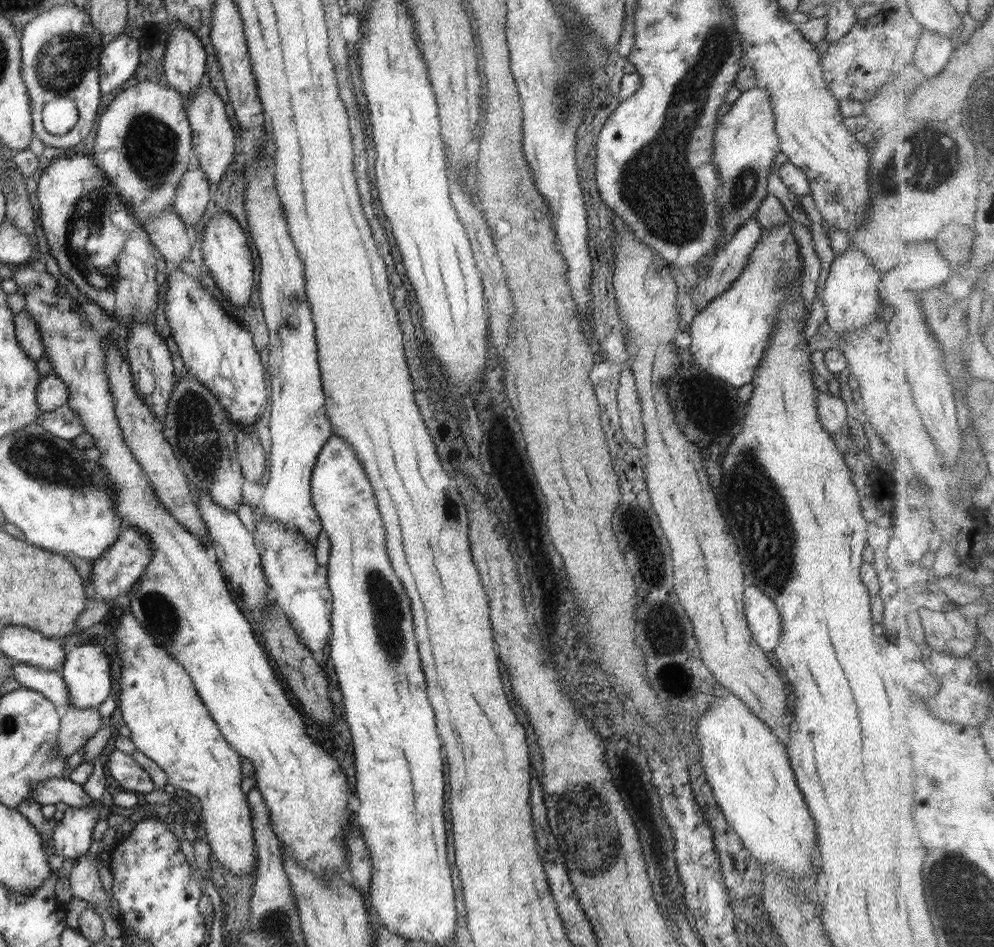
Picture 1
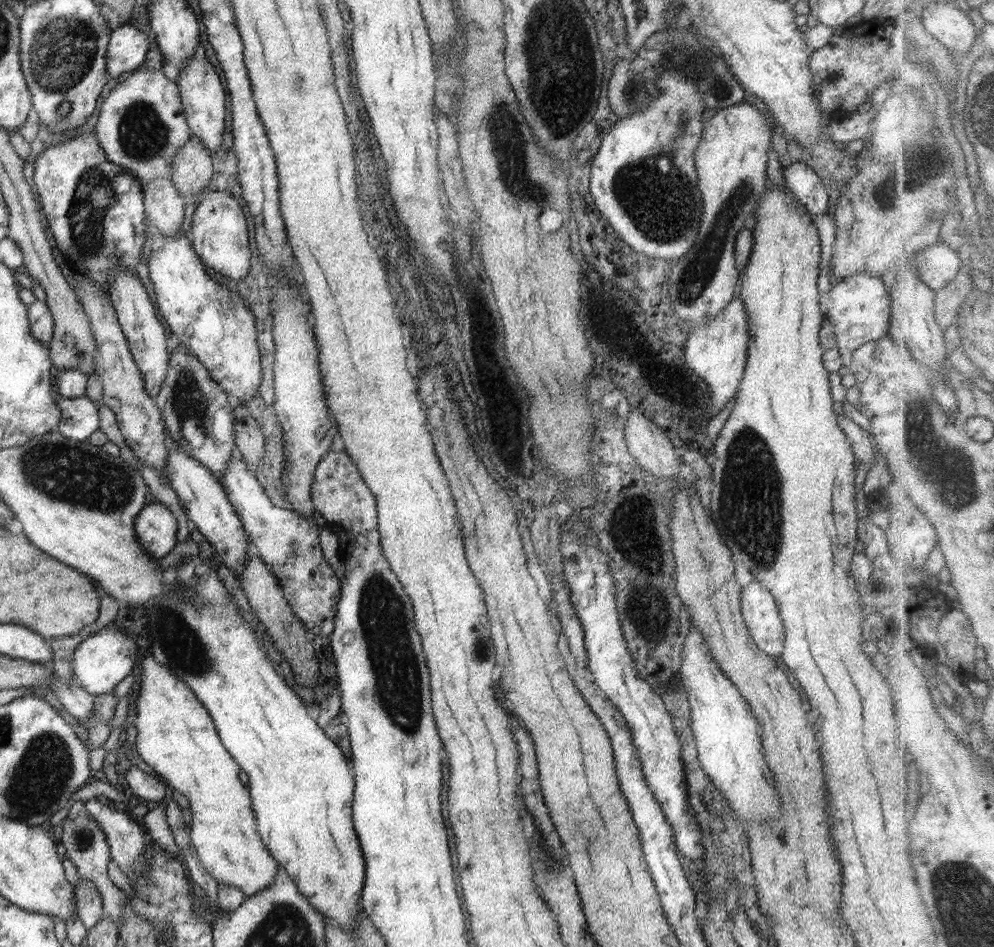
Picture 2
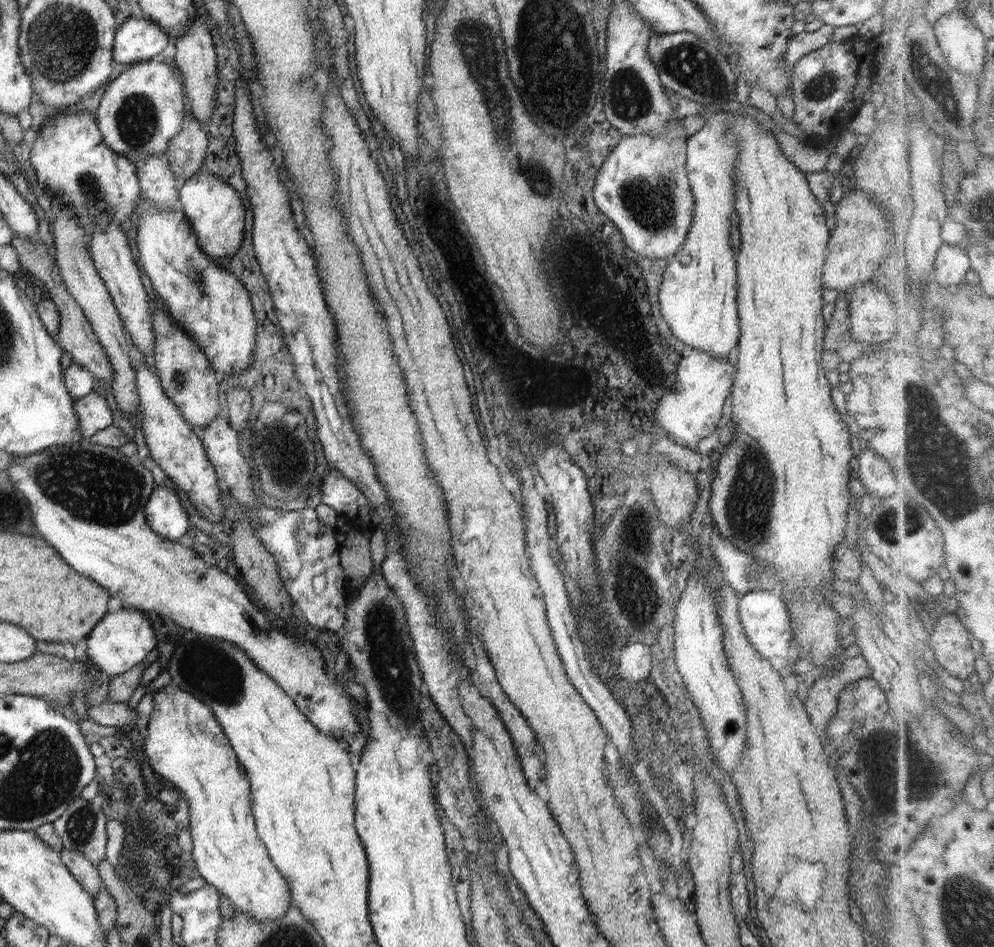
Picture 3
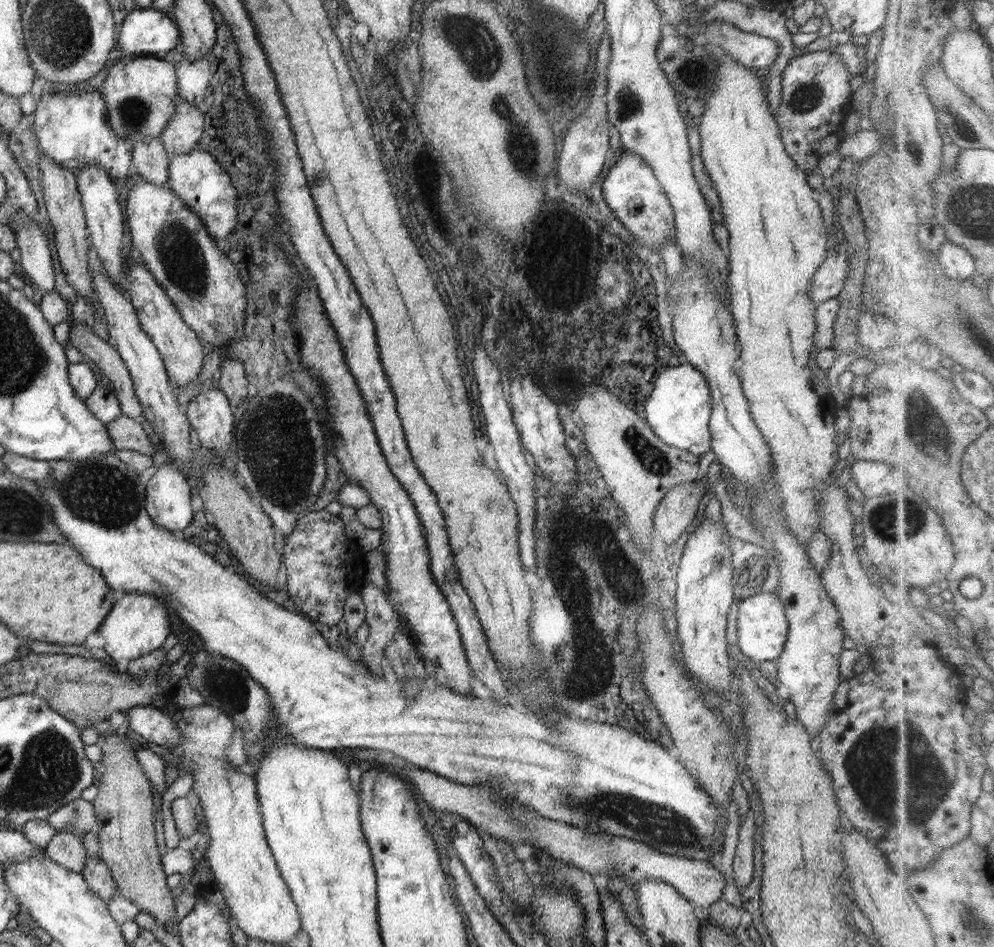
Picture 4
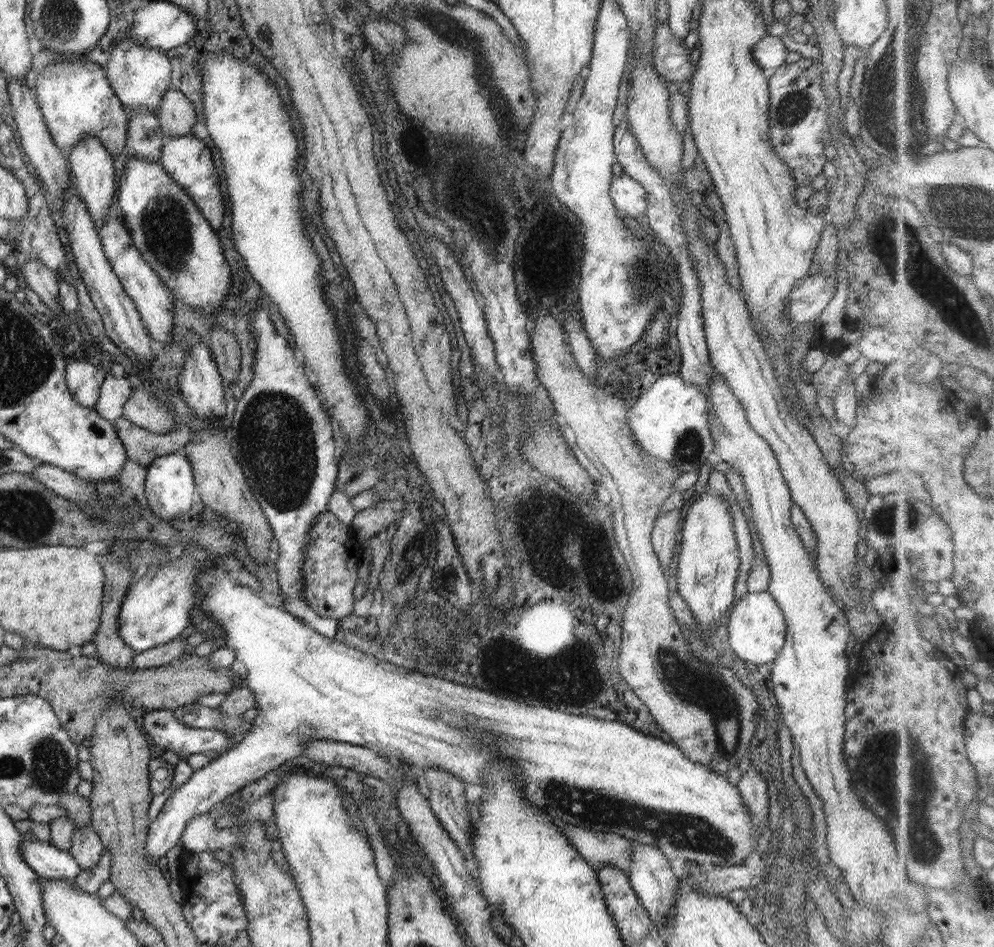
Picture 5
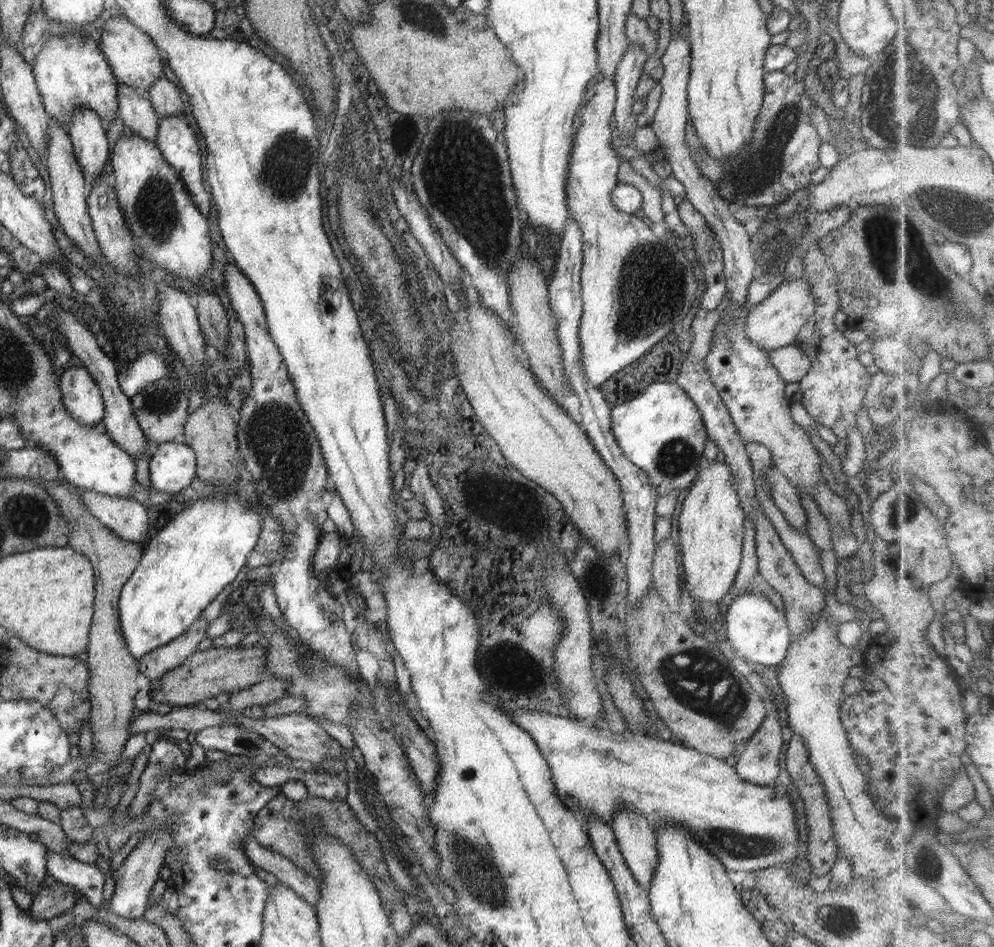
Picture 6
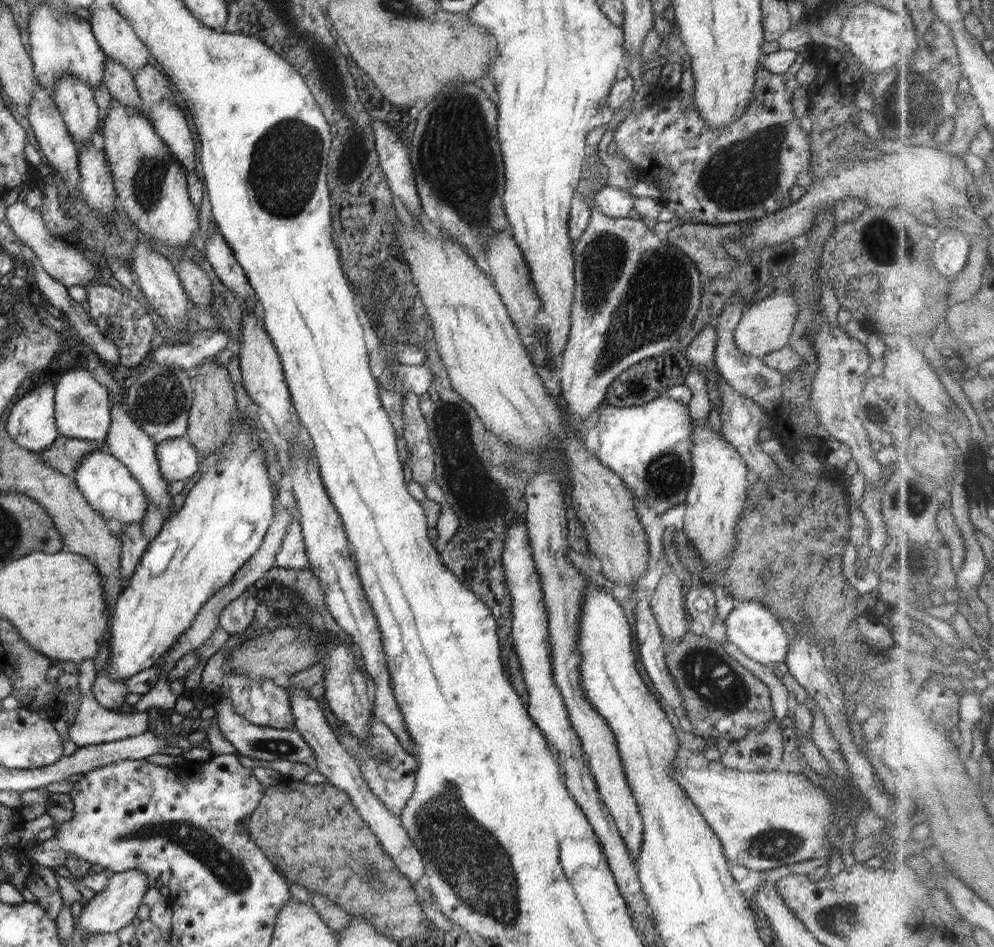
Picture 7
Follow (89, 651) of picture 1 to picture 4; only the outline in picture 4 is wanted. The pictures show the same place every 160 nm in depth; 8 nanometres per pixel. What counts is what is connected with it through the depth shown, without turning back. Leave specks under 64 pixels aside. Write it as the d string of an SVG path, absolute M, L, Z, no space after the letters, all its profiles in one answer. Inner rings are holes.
M137 592L125 595L113 604L110 612L102 621L99 634L105 640L105 651L112 660L134 660L146 656L152 650L158 650L170 634L168 607L163 600L151 594Z

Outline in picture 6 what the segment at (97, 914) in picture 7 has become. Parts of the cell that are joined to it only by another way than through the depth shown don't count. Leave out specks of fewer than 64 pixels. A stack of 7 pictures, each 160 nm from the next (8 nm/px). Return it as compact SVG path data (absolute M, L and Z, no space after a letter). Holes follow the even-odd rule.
M164 830L152 832L152 836L144 838L140 844L137 844L130 854L126 856L122 865L114 871L116 889L110 900L104 902L106 910L110 910L116 916L130 918L130 920L141 918L146 912L152 886L165 873L162 863L166 859L166 849L170 849L172 845L174 845L172 836L168 832L164 832Z

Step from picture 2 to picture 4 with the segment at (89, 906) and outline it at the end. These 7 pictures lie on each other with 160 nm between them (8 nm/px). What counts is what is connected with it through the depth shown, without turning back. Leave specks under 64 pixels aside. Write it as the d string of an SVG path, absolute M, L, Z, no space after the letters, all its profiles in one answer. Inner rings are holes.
M70 832L56 833L52 841L48 843L46 856L73 873L82 873L84 861L86 861L86 850L83 842Z

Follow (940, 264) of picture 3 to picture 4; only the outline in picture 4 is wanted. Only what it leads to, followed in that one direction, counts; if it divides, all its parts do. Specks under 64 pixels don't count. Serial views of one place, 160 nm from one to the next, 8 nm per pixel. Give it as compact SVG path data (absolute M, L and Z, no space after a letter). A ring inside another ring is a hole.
M946 241L938 255L941 265L950 278L966 282L977 272L976 257L967 248L955 242Z

